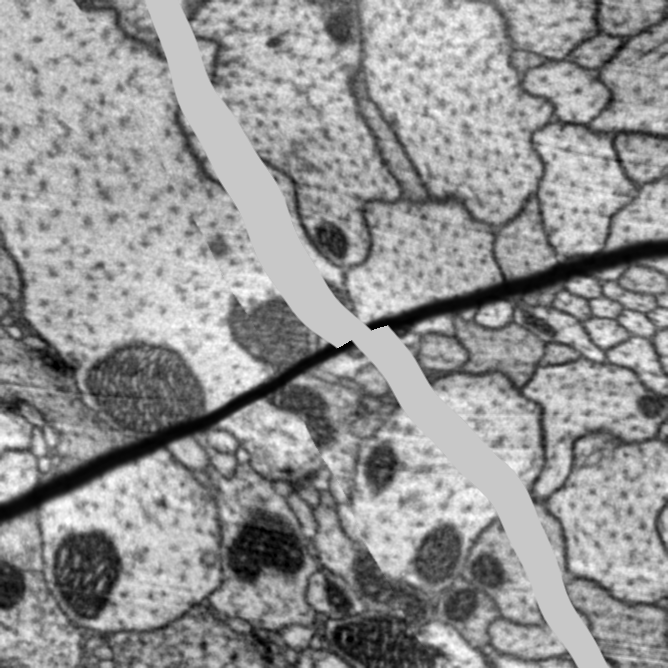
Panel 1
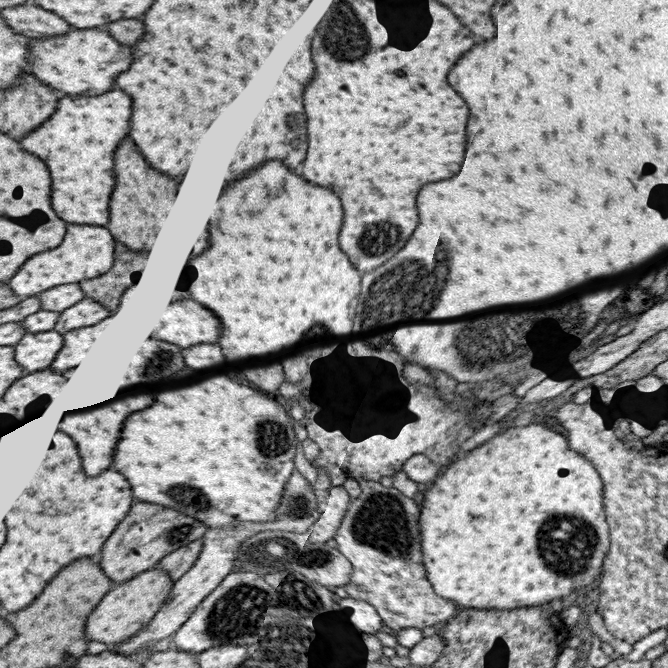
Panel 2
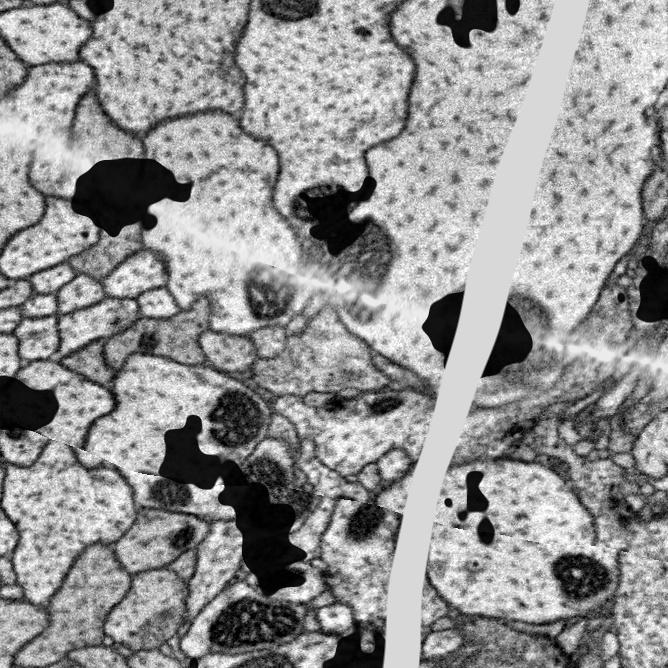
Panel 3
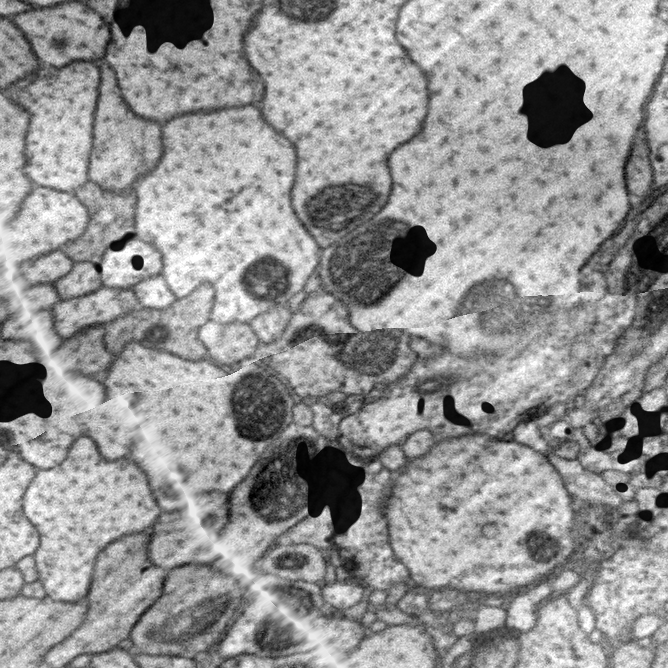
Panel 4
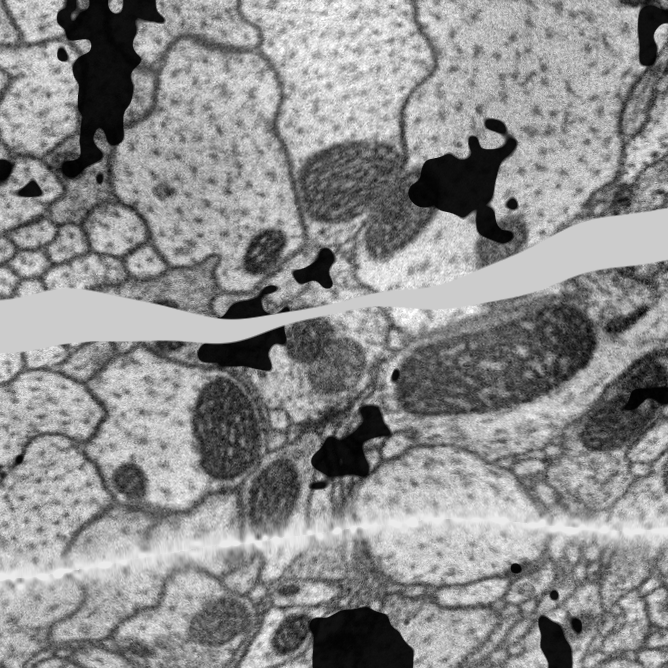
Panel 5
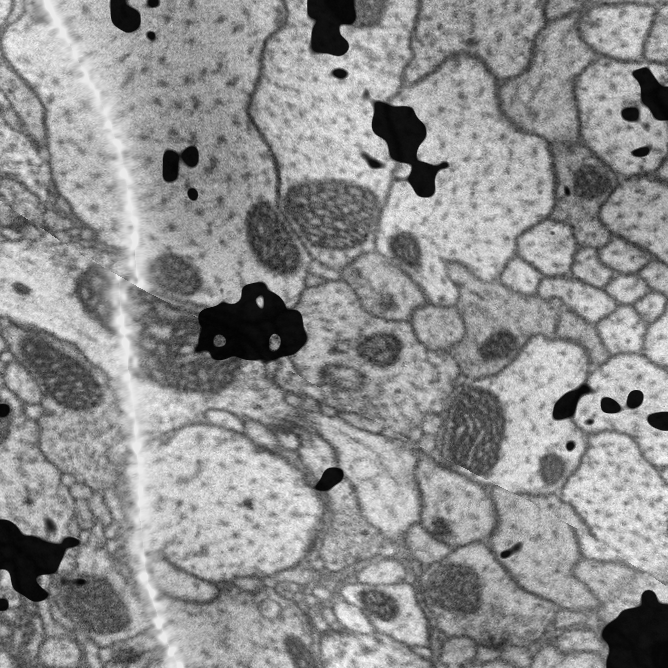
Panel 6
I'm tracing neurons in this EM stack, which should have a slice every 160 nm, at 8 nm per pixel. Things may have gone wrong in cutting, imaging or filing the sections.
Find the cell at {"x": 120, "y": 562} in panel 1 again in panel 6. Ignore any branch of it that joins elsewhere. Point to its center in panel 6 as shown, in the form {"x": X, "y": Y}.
{"x": 217, "y": 506}

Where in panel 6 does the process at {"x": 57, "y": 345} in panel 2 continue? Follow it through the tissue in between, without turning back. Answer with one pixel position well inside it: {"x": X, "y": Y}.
{"x": 624, "y": 332}

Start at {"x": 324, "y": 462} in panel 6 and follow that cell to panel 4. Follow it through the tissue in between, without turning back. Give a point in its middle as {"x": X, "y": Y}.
{"x": 316, "y": 529}

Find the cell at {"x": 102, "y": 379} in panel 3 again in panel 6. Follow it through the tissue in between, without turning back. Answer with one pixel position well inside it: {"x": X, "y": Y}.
{"x": 569, "y": 325}

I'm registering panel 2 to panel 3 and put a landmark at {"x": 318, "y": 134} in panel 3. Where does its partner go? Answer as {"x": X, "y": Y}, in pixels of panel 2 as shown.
{"x": 371, "y": 169}

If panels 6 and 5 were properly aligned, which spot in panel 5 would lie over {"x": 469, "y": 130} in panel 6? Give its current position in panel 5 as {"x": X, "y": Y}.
{"x": 182, "y": 93}

